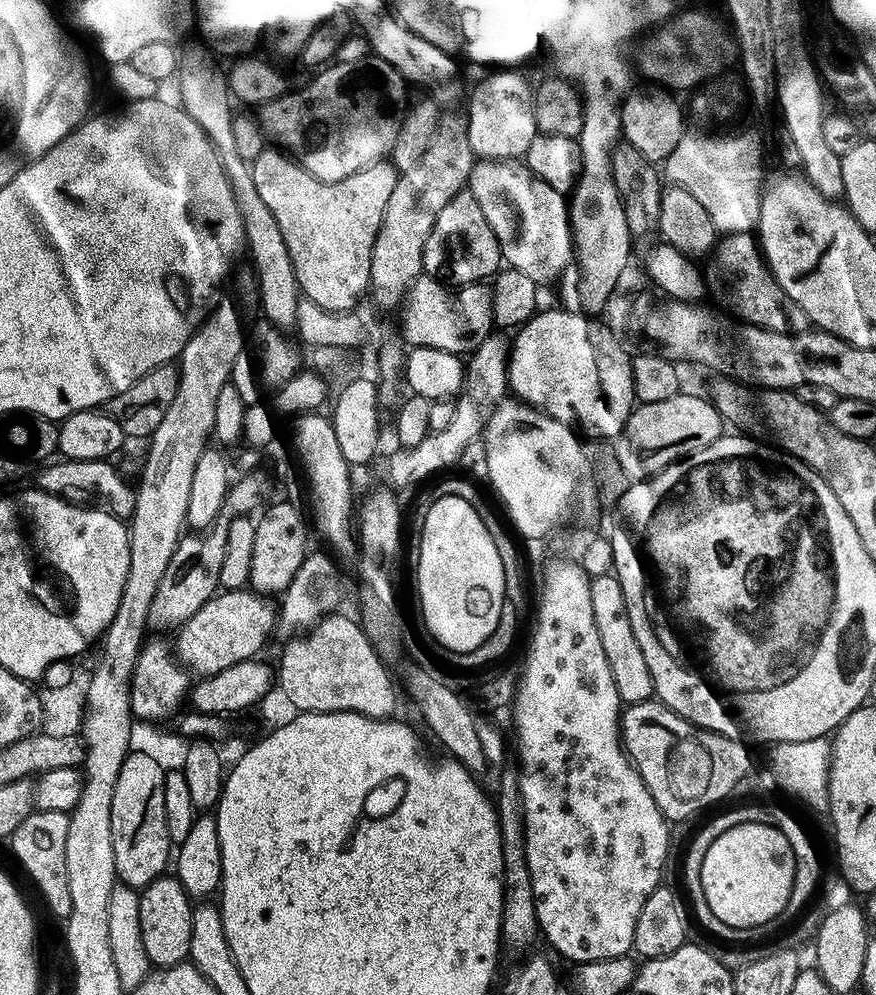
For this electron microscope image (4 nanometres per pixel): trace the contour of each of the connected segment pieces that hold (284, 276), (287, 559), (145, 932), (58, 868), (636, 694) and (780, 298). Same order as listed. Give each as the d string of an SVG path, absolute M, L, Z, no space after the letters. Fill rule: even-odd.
M233 192L232 197L244 222L245 243L255 266L253 269L257 278L261 313L280 328L295 327L300 291L293 263L290 262L289 251L286 250L285 239L282 238L277 220L262 198L258 197L258 192Z
M270 504L263 509L264 517L256 520L254 558L251 559L248 584L253 592L259 593L262 597L276 598L288 589L294 574L298 574L302 566L304 557L309 551L308 530L310 532L310 528L306 523L305 513L303 512L303 516L294 505Z
M165 874L154 878L145 888L139 889L140 905L138 918L142 926L142 946L146 946L149 965L157 969L173 968L188 960L190 950L190 922L194 900L183 888L175 874Z
M33 810L18 826L18 830L10 837L12 852L16 860L28 871L30 879L36 883L38 891L44 895L48 908L54 915L66 918L70 914L70 886L66 878L66 830L69 813L38 812Z
M614 574L607 575L595 577L590 590L590 602L594 605L594 622L598 626L598 638L602 638L602 650L606 650L606 658L610 662L621 701L630 705L651 700L654 689L650 666L646 666L642 646L638 646L638 638L634 638L634 626L630 626L630 614L626 614L626 598L622 594L622 586L618 586L618 578Z
M752 232L727 233L712 249L708 262L708 272L706 268L707 287L710 289L711 295L713 292L733 312L733 314L731 313L733 317L739 318L743 323L753 324L771 332L787 332L791 330L793 333L799 334L809 327L808 315L778 286L778 282L764 262L757 237Z

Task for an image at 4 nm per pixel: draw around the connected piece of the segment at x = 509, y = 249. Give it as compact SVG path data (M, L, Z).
M488 162L472 169L470 191L472 197L476 199L476 205L482 210L486 222L490 222L490 230L494 230L498 238L500 255L506 261L508 268L517 268L537 286L544 286L551 280L559 281L565 275L564 267L567 264L569 267L574 249L568 223L568 204L558 190L552 189L542 178L536 177L524 162Z

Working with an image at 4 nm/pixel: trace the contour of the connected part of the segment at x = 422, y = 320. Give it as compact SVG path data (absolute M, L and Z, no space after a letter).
M419 275L403 299L404 321L399 331L409 345L471 354L486 337L493 335L492 293L487 283L445 286L431 276Z

